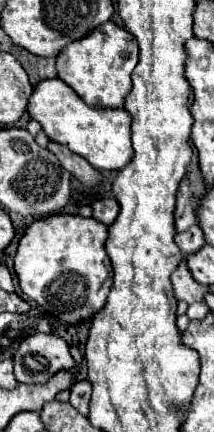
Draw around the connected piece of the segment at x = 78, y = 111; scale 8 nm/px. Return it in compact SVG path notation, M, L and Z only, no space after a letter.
M60 78L42 80L28 102L30 116L40 122L52 142L58 142L86 158L98 170L122 170L130 162L130 122L132 116L124 108L92 108L68 88Z

